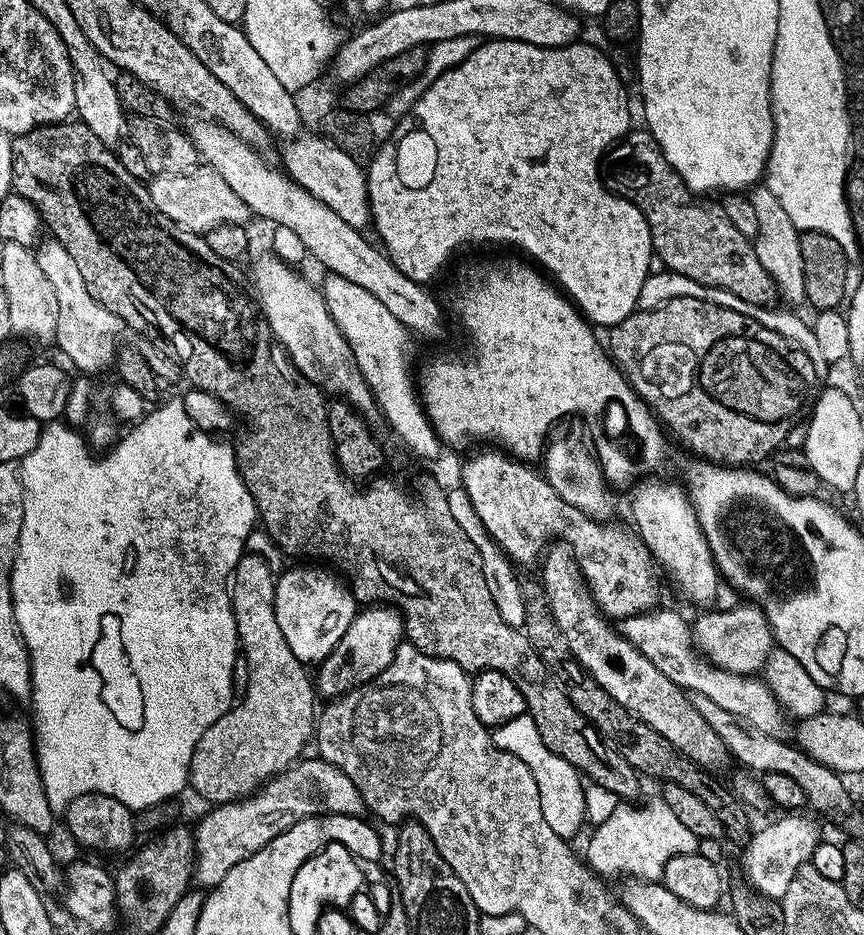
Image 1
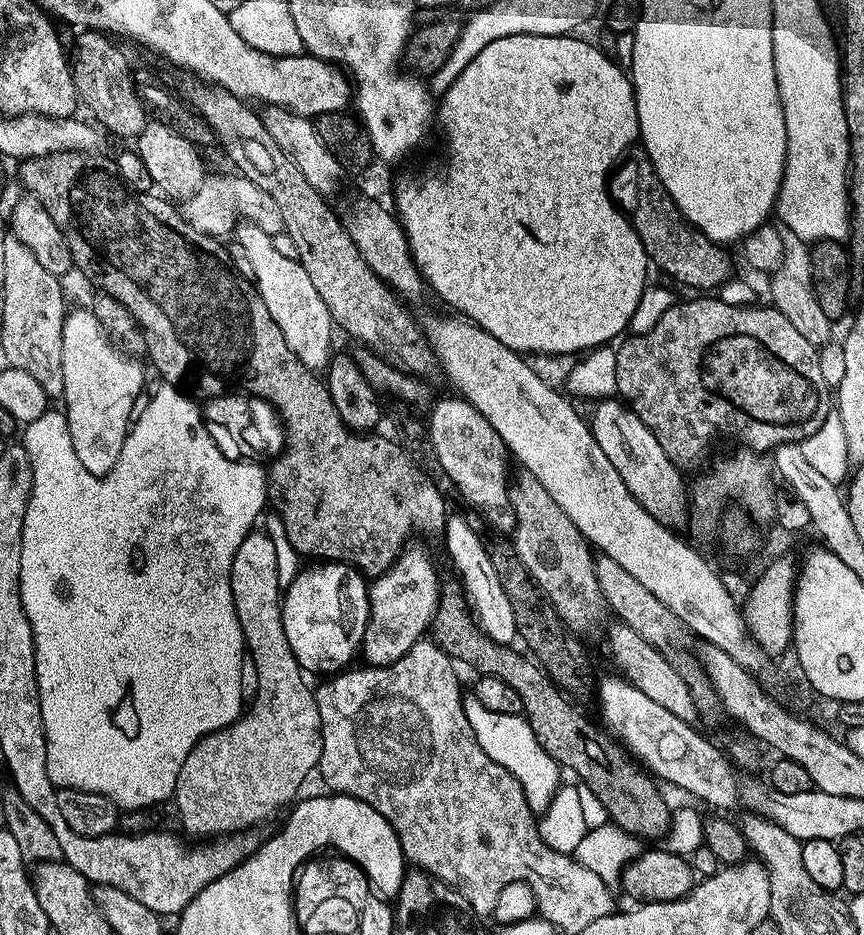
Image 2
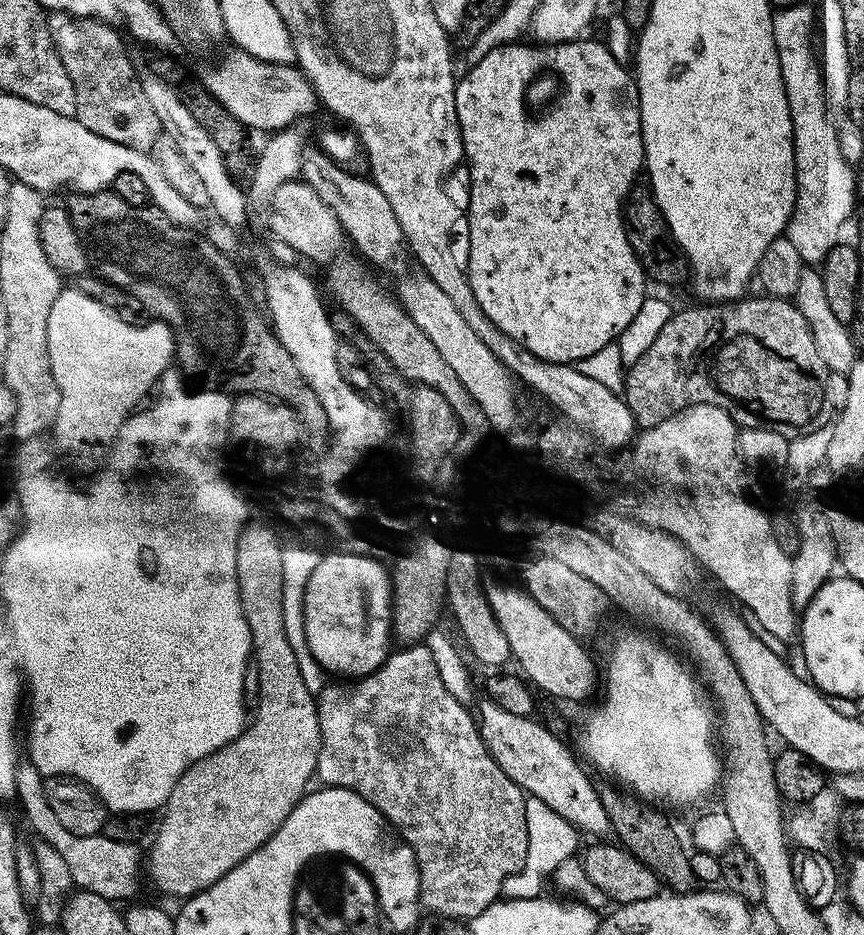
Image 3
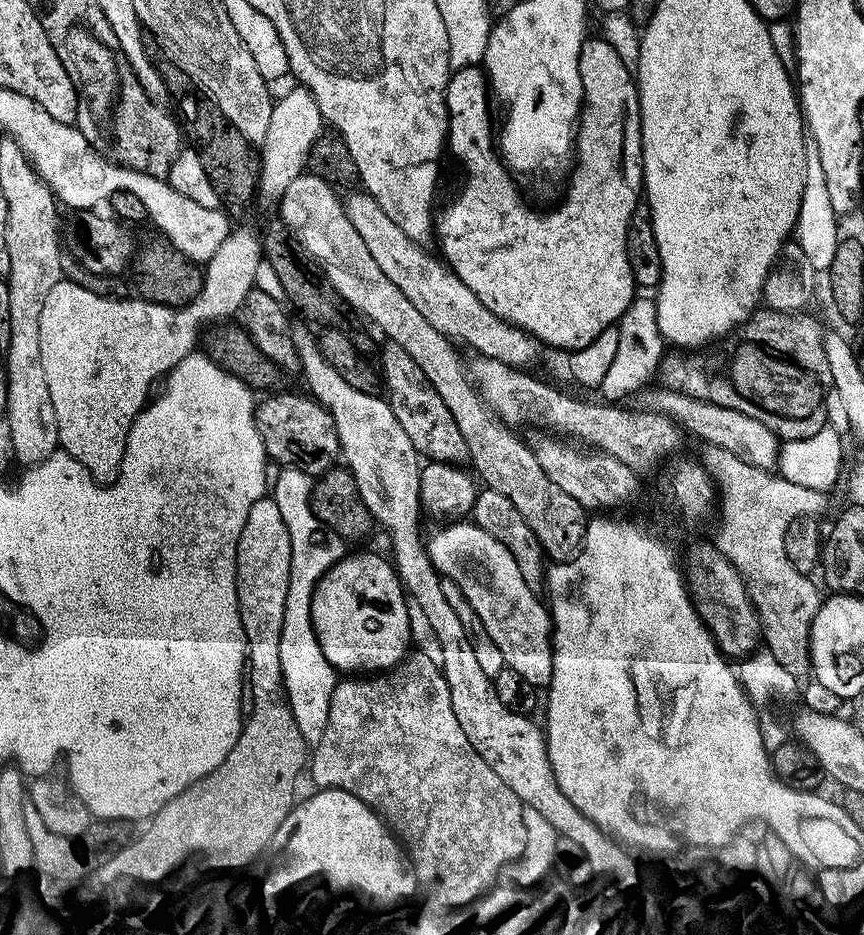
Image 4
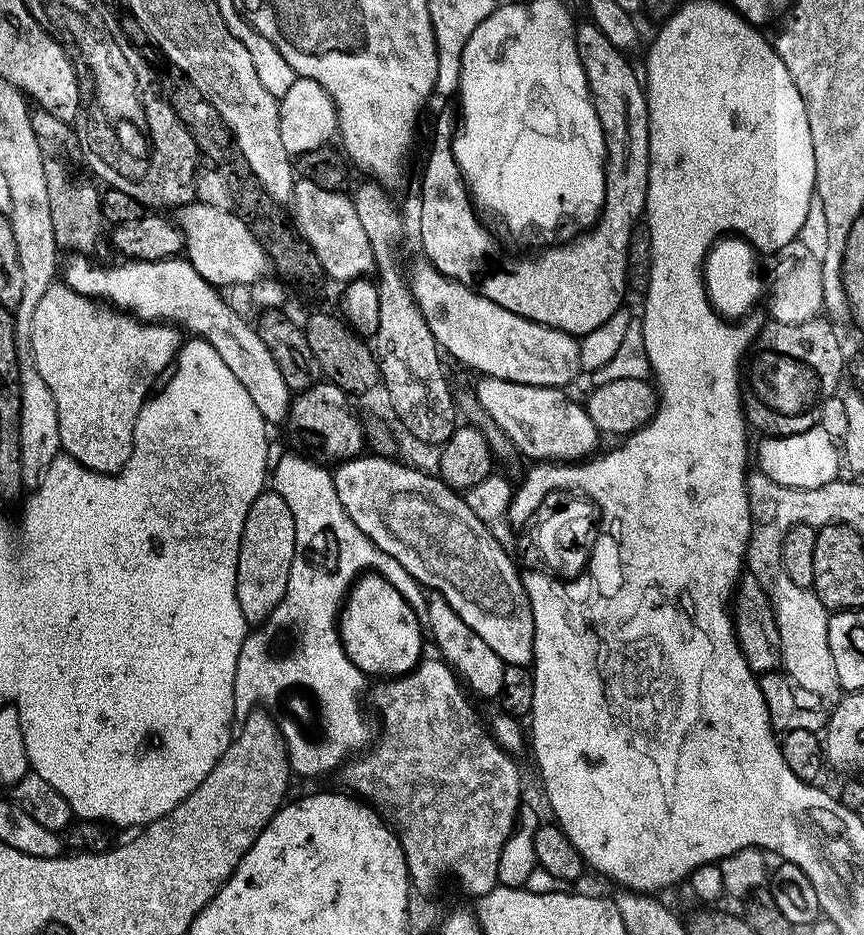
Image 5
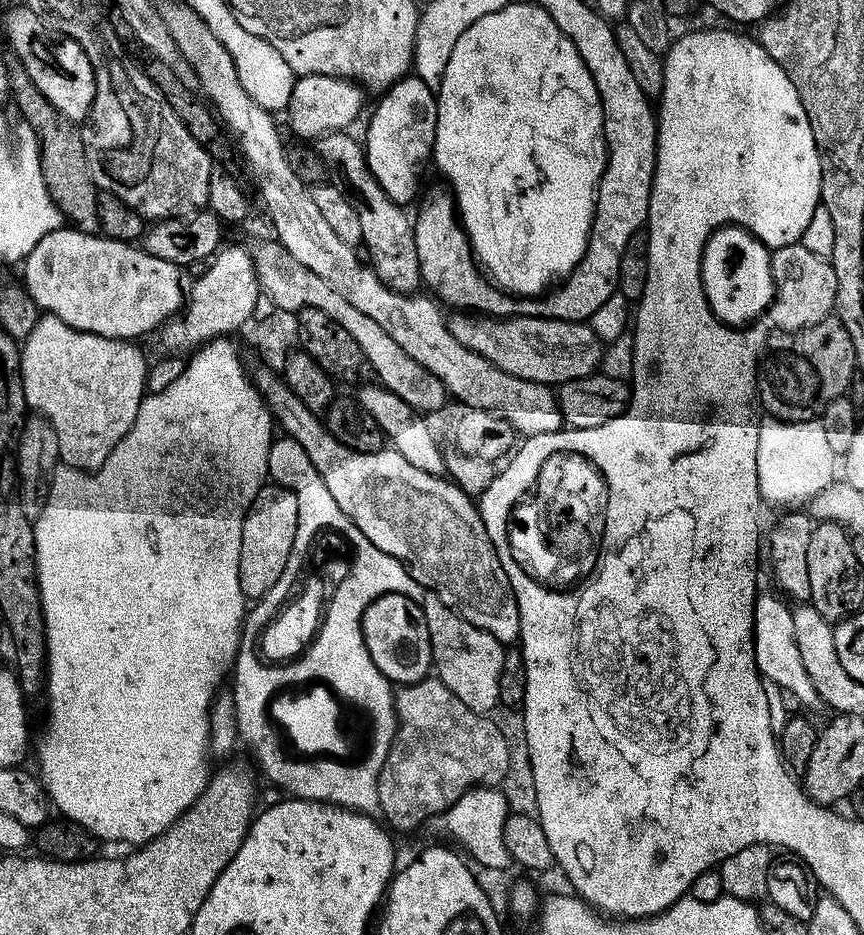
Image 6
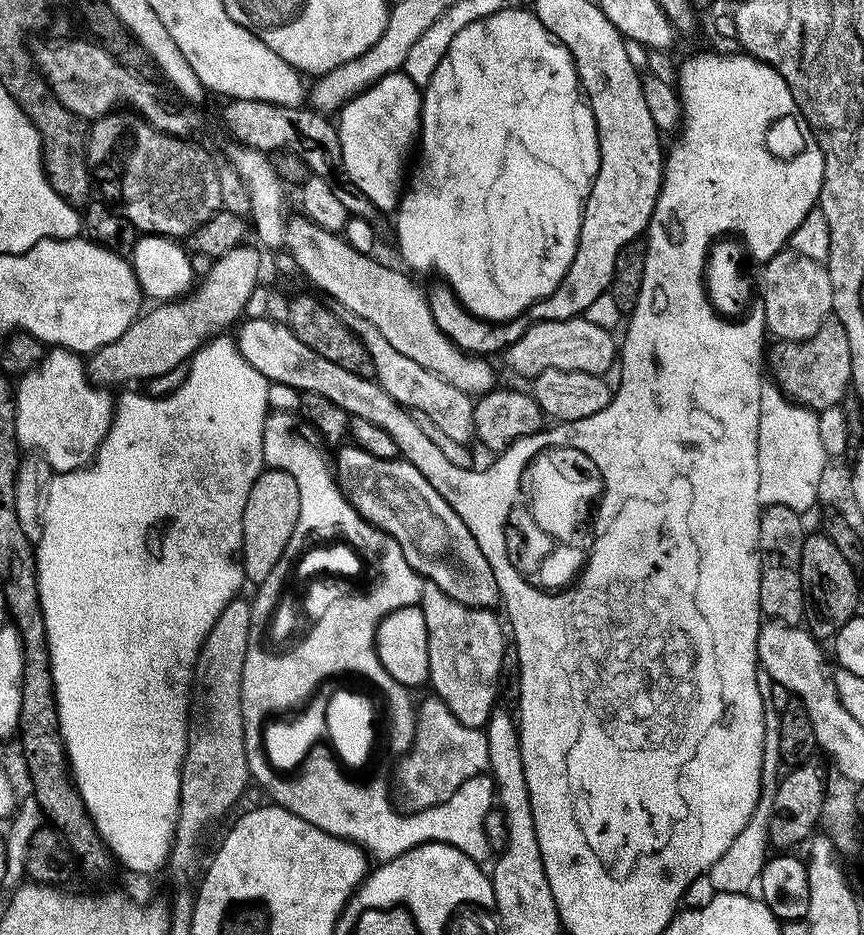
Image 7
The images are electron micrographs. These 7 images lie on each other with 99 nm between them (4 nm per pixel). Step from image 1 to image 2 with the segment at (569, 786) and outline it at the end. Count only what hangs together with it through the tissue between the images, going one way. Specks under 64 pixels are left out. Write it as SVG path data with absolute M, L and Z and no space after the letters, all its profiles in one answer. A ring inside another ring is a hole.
M474 694L464 696L463 700L463 713L466 714L466 720L470 722L471 729L474 730L475 740L482 747L483 753L486 754L491 761L498 763L508 772L515 775L517 781L523 787L523 792L527 796L529 807L536 807L539 798L545 800L551 799L558 790L558 783L562 770L556 760L550 758L545 752L545 748L538 742L537 736L533 732L527 717L518 714L494 714L492 711L487 710L482 702L478 702Z

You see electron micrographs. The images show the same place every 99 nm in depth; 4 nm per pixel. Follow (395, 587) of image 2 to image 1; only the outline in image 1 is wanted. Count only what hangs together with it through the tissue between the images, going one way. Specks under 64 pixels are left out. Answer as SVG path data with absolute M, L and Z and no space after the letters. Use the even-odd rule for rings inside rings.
M364 606L346 626L346 634L338 638L338 646L315 669L314 687L321 697L335 698L360 688L378 678L394 658L396 648L405 639L404 618L391 606Z

